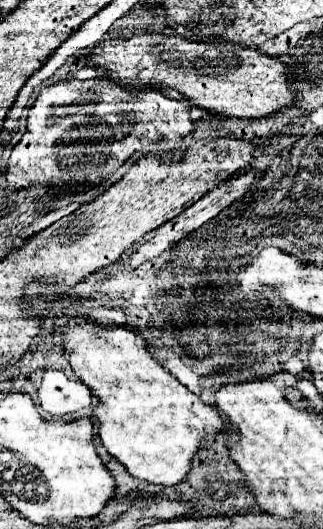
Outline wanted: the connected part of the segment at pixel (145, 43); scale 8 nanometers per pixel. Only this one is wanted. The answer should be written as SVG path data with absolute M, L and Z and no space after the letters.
M145 34L127 40L115 38L101 42L87 64L103 68L109 78L139 90L141 86L169 86L181 92L193 106L207 112L233 118L261 118L287 106L293 100L293 88L285 76L285 64L257 48L229 42L191 42L181 36Z

